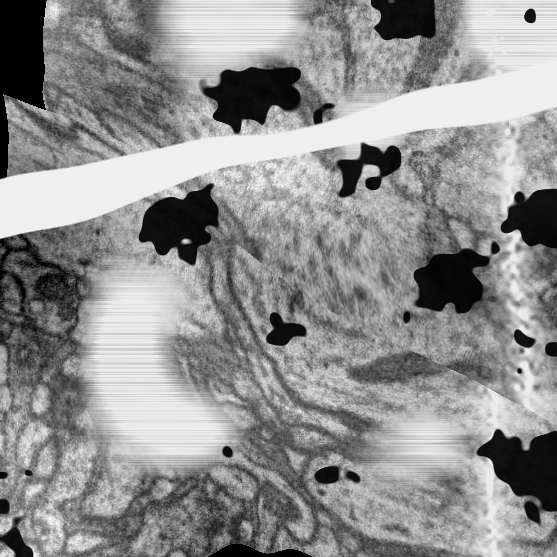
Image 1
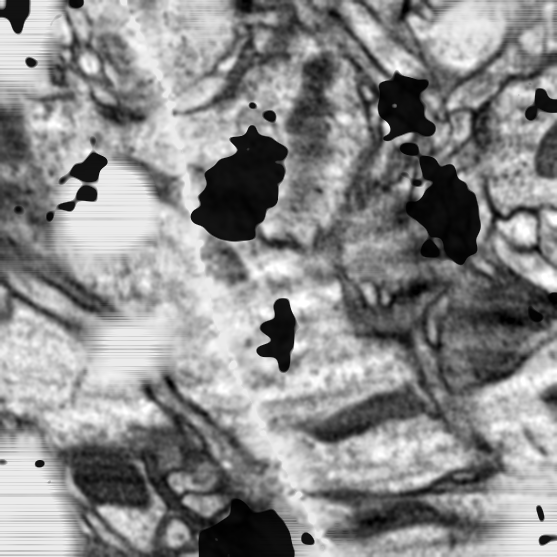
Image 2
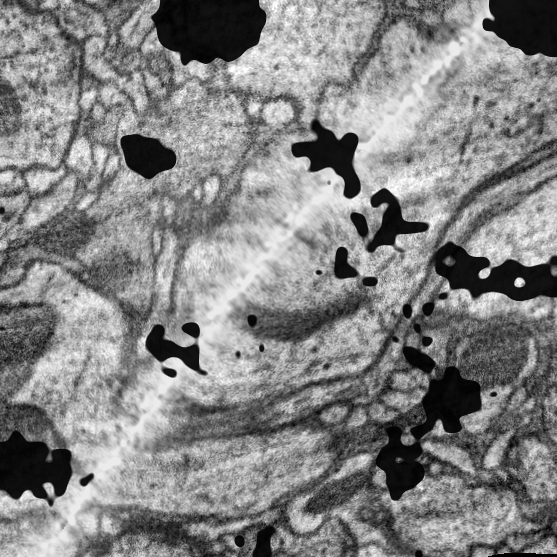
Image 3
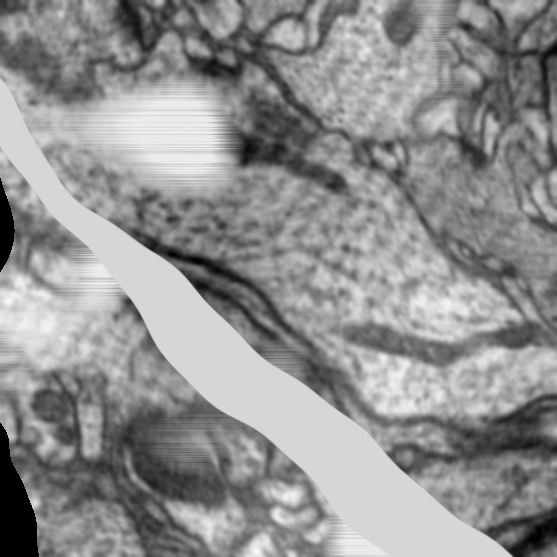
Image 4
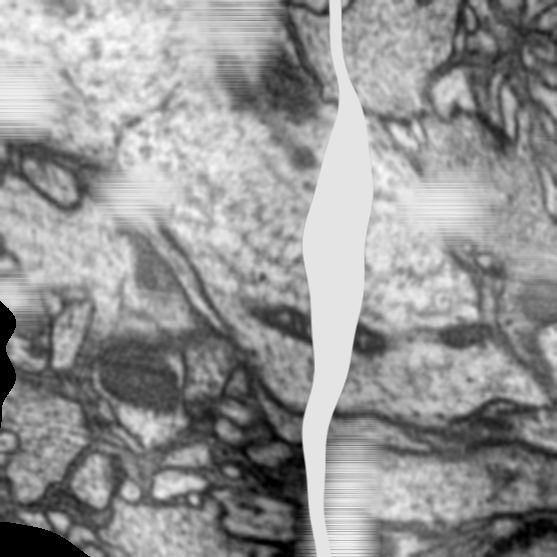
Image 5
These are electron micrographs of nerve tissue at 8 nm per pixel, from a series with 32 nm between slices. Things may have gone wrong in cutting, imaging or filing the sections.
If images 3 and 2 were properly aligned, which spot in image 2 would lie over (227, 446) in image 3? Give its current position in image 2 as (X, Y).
(407, 536)

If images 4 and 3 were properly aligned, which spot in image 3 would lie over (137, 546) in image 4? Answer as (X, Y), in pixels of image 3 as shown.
(550, 425)

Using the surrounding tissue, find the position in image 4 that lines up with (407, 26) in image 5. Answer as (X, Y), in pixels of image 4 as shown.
(388, 66)

